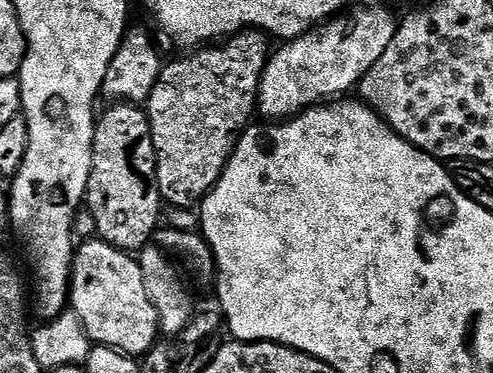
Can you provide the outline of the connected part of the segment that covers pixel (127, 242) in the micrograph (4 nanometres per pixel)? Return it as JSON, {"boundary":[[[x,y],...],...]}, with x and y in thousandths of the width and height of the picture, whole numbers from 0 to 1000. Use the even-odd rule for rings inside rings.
{"boundary":[[[229,276],[213,306],[195,316],[197,349],[189,365],[189,445],[176,491],[176,560],[189,579],[189,603],[197,611],[195,633],[247,668],[264,684],[296,665],[312,643],[323,611],[318,579],[331,563],[327,515],[318,488],[318,408],[302,338],[302,306],[278,276]]]}

